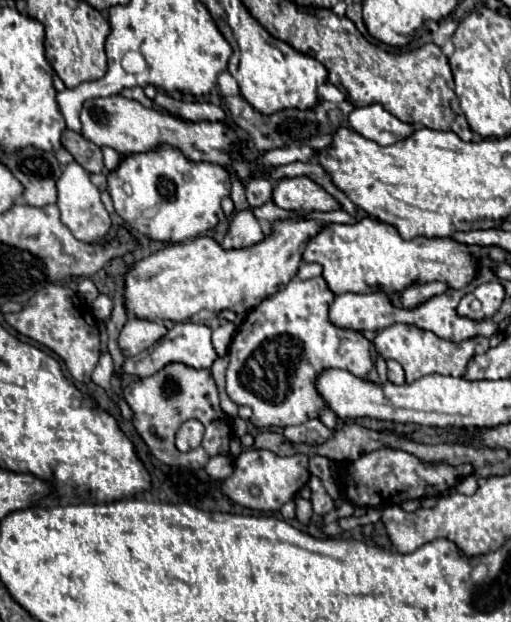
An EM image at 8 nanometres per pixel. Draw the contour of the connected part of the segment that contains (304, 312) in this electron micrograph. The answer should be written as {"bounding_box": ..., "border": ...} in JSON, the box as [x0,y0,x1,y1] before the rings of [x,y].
{"bounding_box":[227,278,373,428],"border":[[[293,278],[283,290],[277,290],[271,298],[265,298],[259,306],[255,306],[241,326],[237,328],[231,346],[229,346],[229,366],[227,366],[227,394],[235,404],[245,404],[253,410],[251,422],[257,428],[267,426],[297,426],[311,418],[319,416],[319,410],[327,408],[327,402],[317,392],[315,380],[323,370],[341,368],[357,378],[367,378],[373,368],[369,354],[369,340],[353,330],[337,328],[329,322],[327,312],[331,306],[331,290],[327,288],[323,278],[297,280]]]}

